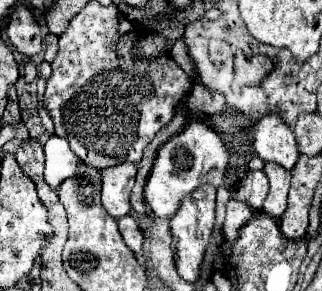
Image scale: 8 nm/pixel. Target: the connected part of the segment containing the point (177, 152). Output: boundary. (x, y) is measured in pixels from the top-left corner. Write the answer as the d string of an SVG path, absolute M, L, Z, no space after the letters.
M198 118L191 120L180 134L172 136L172 140L168 140L158 148L154 168L144 186L148 208L156 216L170 220L176 208L180 206L180 200L188 192L192 192L192 188L198 188L200 184L220 186L226 164L228 164L228 152L216 130L212 130L206 122Z

